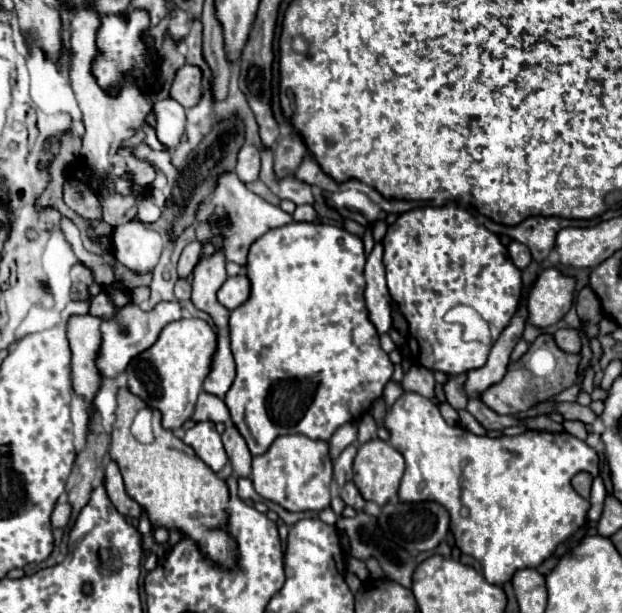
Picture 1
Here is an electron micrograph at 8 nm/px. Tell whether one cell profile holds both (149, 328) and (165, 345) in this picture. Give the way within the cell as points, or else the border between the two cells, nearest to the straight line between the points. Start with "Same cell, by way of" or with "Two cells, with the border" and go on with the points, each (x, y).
Two cells, with the border (129, 365), (136, 356), (139, 356), (139, 353), (146, 351), (157, 341), (161, 331), (169, 323), (178, 321), (184, 316)

